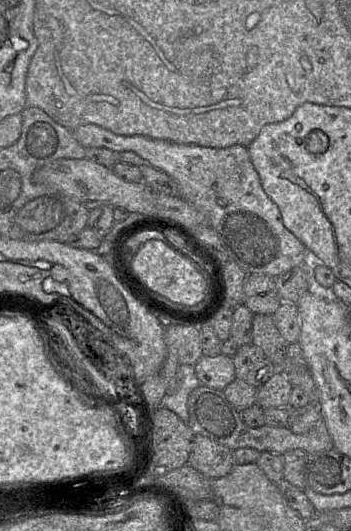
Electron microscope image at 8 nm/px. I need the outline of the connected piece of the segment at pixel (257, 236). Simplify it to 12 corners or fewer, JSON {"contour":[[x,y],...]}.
{"contour":[[95,124],[85,148],[168,174],[247,275],[308,263],[247,147],[209,148]]}

